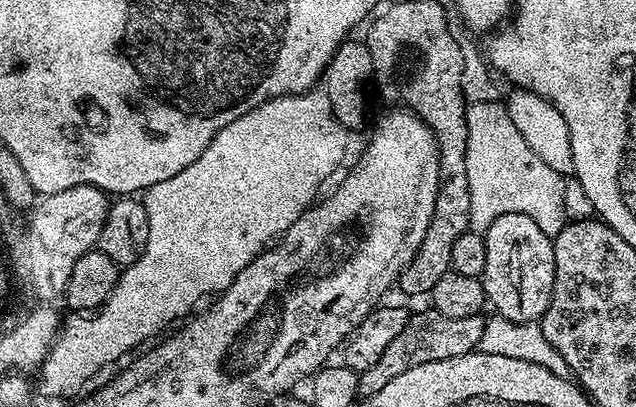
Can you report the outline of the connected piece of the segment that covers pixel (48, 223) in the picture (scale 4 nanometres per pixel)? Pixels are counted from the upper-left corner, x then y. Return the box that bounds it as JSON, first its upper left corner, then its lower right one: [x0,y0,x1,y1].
[25,185,110,301]

